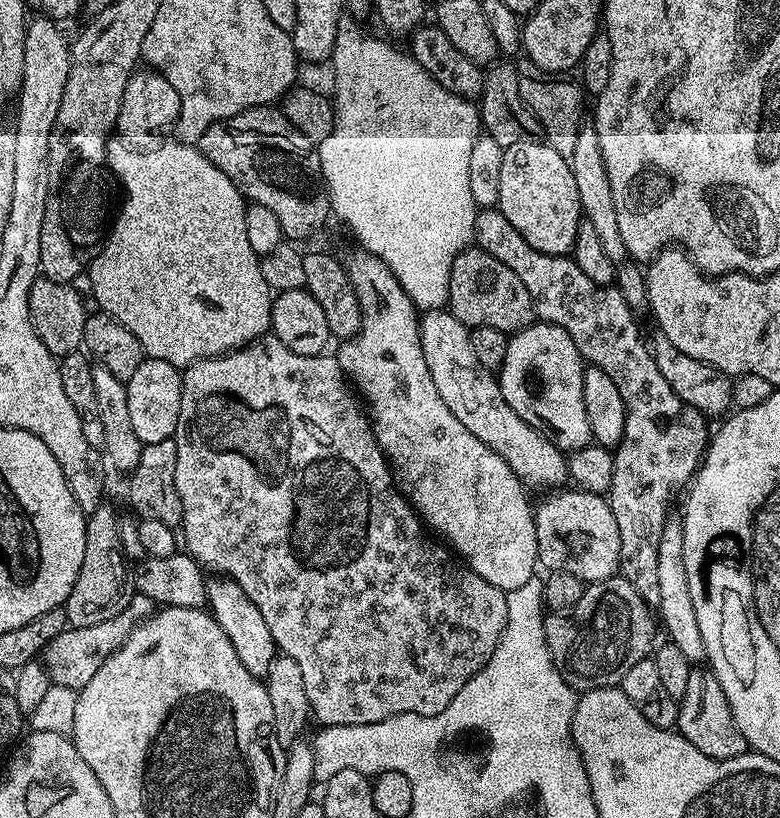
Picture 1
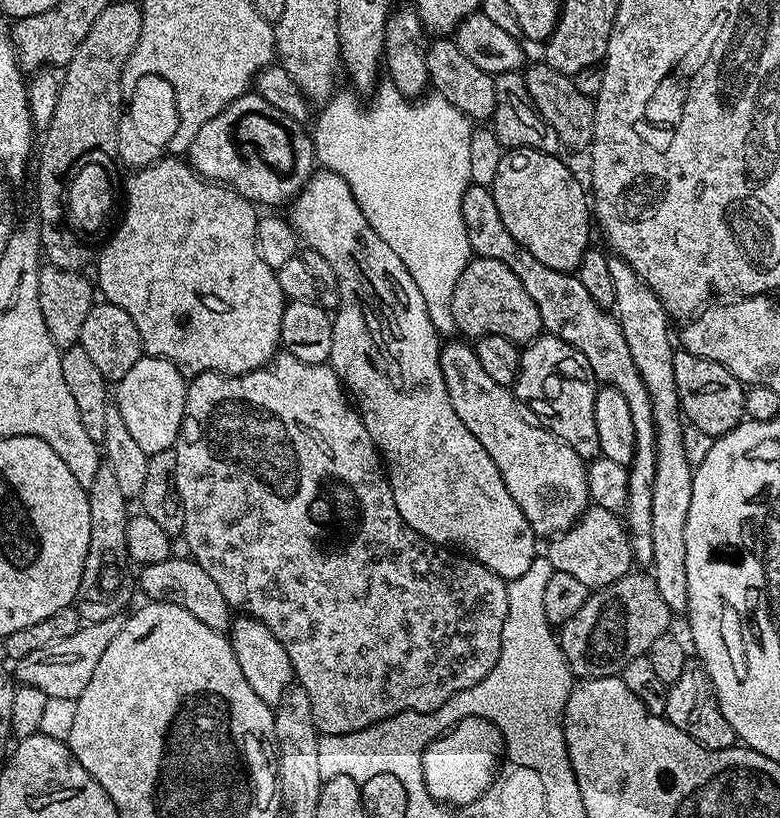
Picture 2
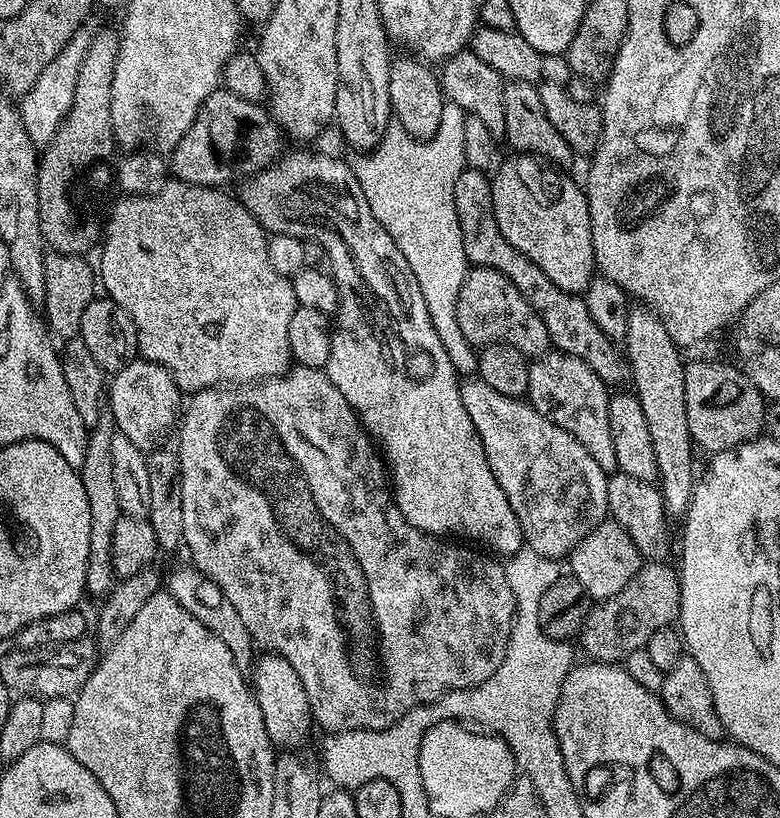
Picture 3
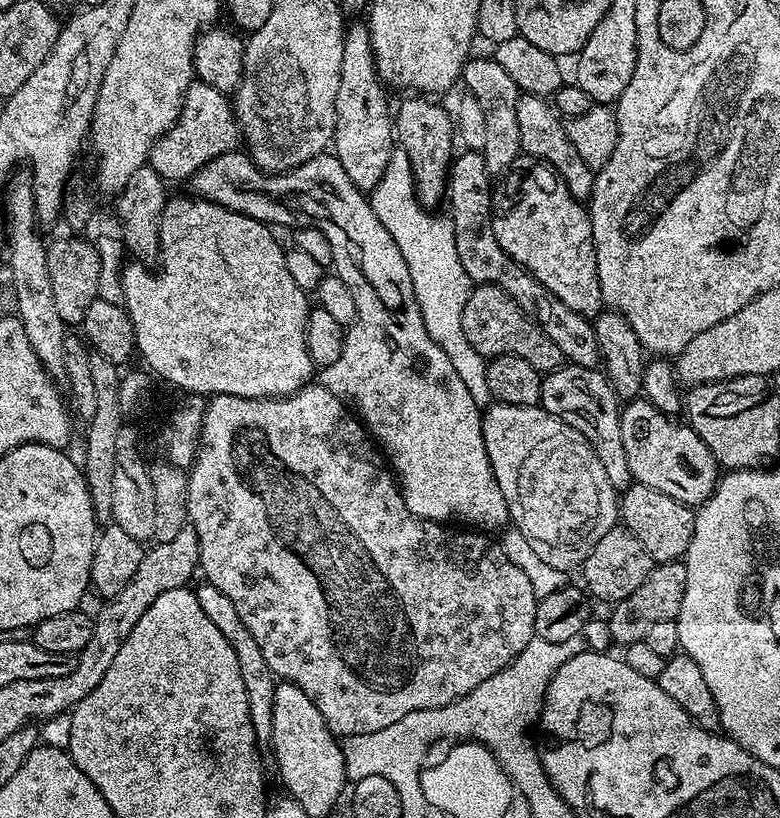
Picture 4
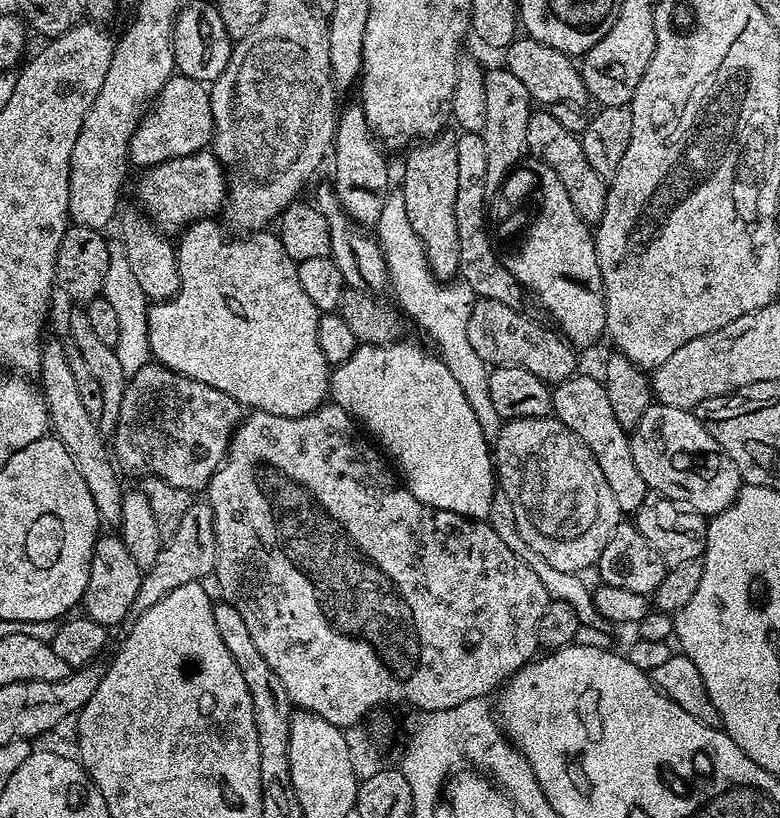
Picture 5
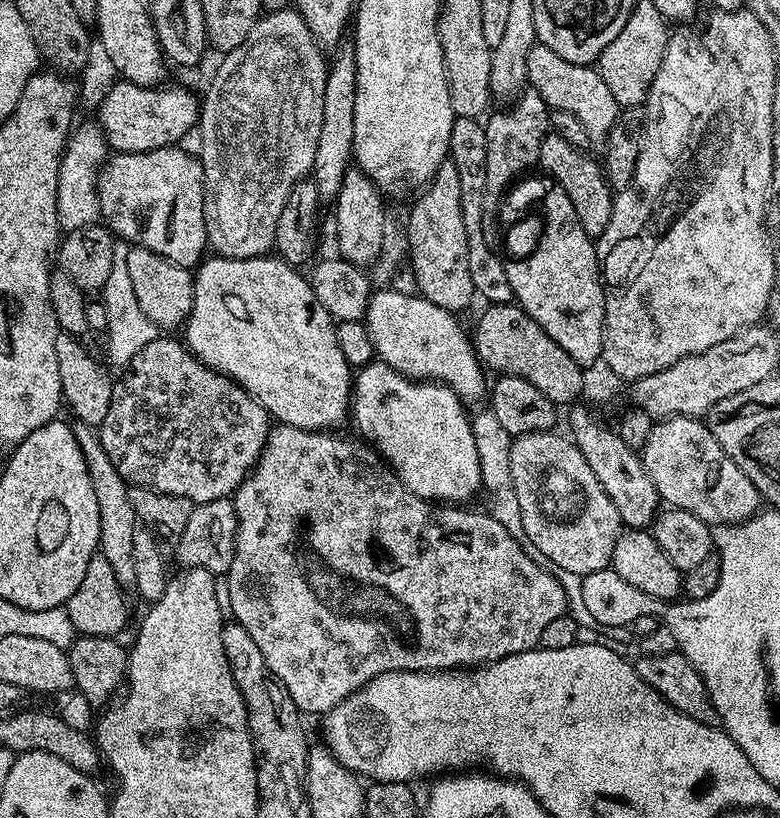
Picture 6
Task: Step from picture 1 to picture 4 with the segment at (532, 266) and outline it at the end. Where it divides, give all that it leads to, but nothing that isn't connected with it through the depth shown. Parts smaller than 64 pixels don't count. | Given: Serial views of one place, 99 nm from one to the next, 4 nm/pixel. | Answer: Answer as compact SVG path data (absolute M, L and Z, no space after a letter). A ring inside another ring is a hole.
M464 150L453 159L448 170L446 181L446 204L452 207L450 219L454 230L454 242L458 246L458 259L462 267L472 279L473 285L489 284L498 286L498 290L506 290L522 311L539 326L562 350L565 361L577 364L583 368L596 368L601 363L602 357L598 350L598 338L592 329L592 320L587 316L578 314L566 306L550 290L542 286L542 282L535 280L530 273L518 262L514 262L498 246L498 238L494 238L492 221L492 184L494 177L486 170L483 151Z

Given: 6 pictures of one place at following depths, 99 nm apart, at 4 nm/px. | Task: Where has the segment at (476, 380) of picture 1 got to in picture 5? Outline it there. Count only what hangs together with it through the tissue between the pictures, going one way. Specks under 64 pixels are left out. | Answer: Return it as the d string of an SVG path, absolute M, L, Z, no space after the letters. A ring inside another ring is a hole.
M551 415L507 421L494 437L494 467L499 491L504 492L506 498L510 498L510 506L514 506L518 534L522 534L534 554L546 558L554 570L577 574L599 561L602 550L606 550L606 542L610 542L610 534L614 534L622 522L622 513L594 454L590 454L590 446L586 446L574 430Z

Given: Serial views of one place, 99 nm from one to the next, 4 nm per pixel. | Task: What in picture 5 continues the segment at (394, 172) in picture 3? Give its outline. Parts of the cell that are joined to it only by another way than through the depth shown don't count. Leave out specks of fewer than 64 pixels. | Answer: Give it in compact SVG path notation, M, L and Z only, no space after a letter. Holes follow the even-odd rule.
M390 194L386 198L386 202L382 206L382 218L374 226L374 236L384 252L390 290L396 294L395 303L398 305L399 311L406 316L407 314L413 316L421 330L436 343L435 351L438 353L440 361L444 363L446 370L450 370L450 374L454 374L454 378L458 378L458 386L462 386L462 394L466 394L466 399L470 401L470 407L478 418L478 426L482 426L482 434L489 438L496 437L502 427L502 421L498 410L494 410L494 402L490 398L490 378L488 377L490 365L482 358L478 358L473 344L470 343L470 310L474 310L478 297L472 293L468 284L445 282L432 271L424 253L424 243L418 234L414 234L414 226L410 226L410 218L406 218L406 202L403 195Z

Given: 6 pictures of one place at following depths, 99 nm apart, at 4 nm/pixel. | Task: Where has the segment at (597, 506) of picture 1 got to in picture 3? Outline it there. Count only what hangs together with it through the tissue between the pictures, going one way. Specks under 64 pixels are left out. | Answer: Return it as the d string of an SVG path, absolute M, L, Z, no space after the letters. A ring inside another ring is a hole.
M605 518L599 526L590 530L590 534L586 534L586 538L582 538L582 542L578 542L578 546L567 557L567 563L572 567L569 568L570 575L585 587L588 597L599 602L611 600L613 596L619 594L622 586L626 586L626 582L630 582L634 574L638 574L642 557L638 546L634 546L630 534L622 530L619 522Z

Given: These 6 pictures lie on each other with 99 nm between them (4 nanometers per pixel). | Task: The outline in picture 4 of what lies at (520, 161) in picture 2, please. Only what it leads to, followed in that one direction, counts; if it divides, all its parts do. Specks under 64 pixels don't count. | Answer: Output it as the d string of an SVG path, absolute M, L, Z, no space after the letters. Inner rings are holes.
M547 164L533 165L520 184L516 205L493 219L494 238L498 238L498 246L502 246L505 254L542 282L554 298L566 302L566 306L578 314L595 317L601 311L602 301L589 209L573 198Z

